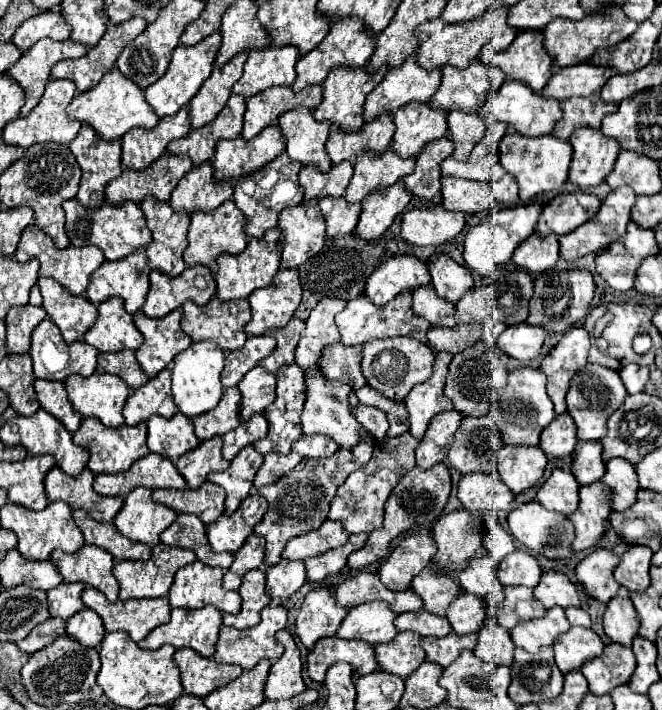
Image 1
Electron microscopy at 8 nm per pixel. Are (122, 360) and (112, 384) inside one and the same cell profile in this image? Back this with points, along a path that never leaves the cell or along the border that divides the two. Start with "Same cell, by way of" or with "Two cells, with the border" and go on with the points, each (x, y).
Two cells, with the border (96, 372), (112, 373), (118, 375), (130, 387), (131, 391)

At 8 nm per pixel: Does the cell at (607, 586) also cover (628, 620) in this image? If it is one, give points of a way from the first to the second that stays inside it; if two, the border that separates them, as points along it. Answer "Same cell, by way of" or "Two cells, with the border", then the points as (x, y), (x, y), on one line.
Two cells, with the border (606, 604), (611, 599), (613, 599), (615, 595), (617, 595), (617, 591), (622, 586)

